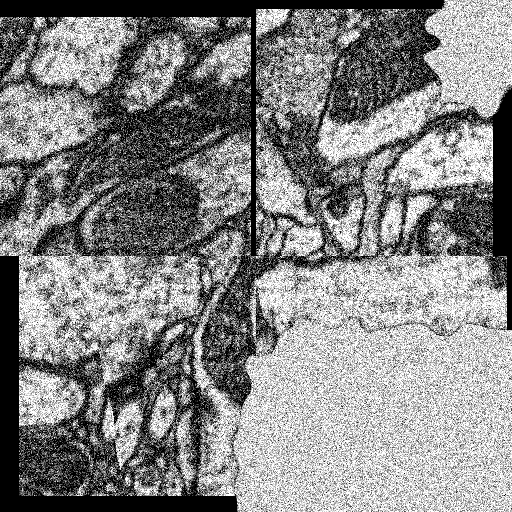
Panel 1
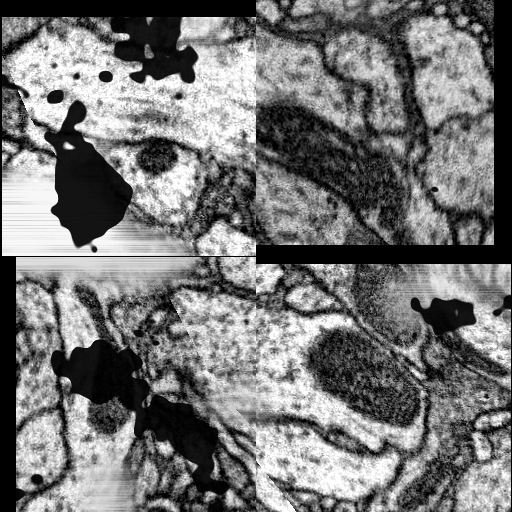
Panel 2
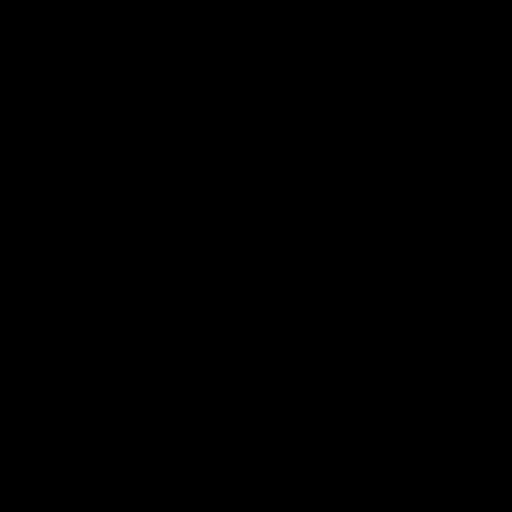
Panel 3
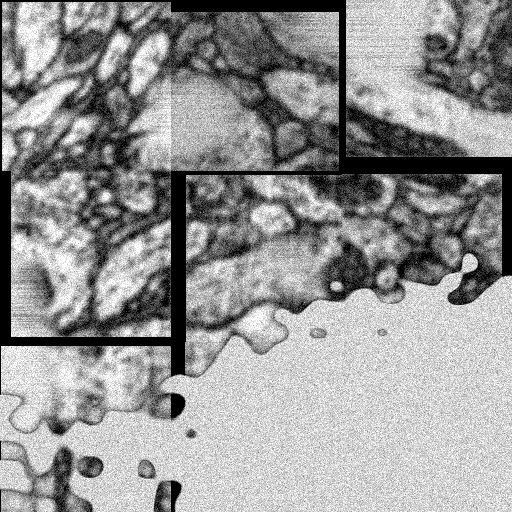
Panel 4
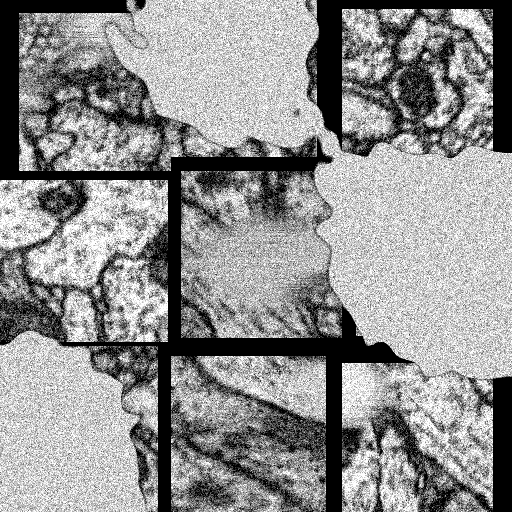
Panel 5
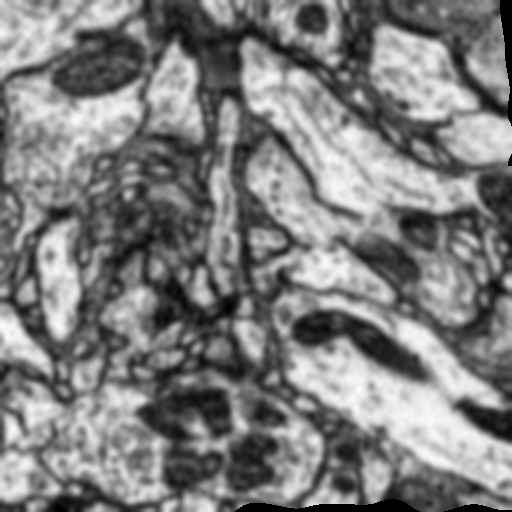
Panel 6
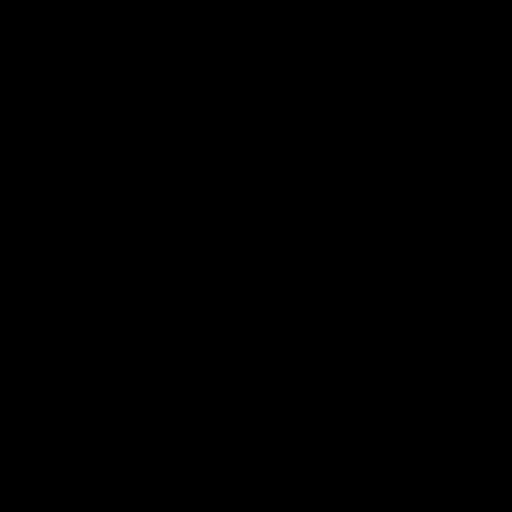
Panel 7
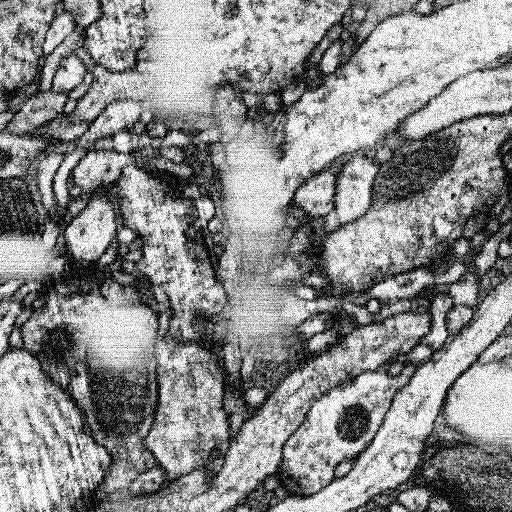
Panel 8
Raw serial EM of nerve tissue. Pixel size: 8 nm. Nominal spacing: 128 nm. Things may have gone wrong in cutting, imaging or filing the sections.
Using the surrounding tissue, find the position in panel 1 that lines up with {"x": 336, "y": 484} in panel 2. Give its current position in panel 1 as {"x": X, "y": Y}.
{"x": 401, "y": 178}

